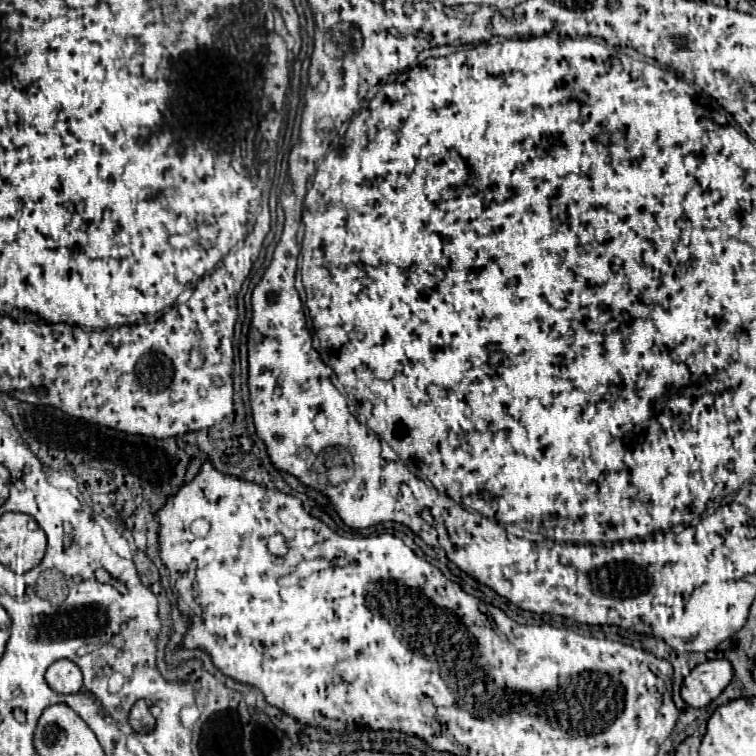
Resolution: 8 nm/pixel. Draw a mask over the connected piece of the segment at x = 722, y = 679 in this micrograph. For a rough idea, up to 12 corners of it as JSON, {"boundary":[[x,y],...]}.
{"boundary":[[728,659],[696,665],[682,699],[706,707],[732,681]]}

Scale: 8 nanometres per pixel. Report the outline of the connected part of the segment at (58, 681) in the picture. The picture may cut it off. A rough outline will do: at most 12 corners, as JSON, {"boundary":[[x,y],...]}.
{"boundary":[[70,659],[46,671],[46,683],[56,693],[78,693],[82,671]]}

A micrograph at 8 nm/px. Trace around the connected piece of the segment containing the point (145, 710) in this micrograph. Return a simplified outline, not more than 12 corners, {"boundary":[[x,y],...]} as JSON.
{"boundary":[[138,701],[128,717],[132,729],[146,735],[156,727],[146,701]]}

